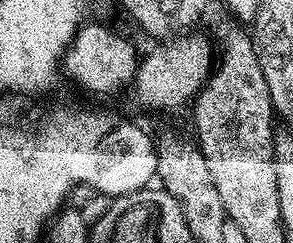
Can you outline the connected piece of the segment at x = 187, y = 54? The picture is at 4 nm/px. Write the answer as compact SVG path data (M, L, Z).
M198 34L195 37L185 35L172 38L166 43L158 44L161 46L153 48L146 55L144 53L140 58L131 90L133 89L135 99L141 106L147 109L177 109L184 104L186 106L204 88L215 63L215 49L212 40L206 34Z

